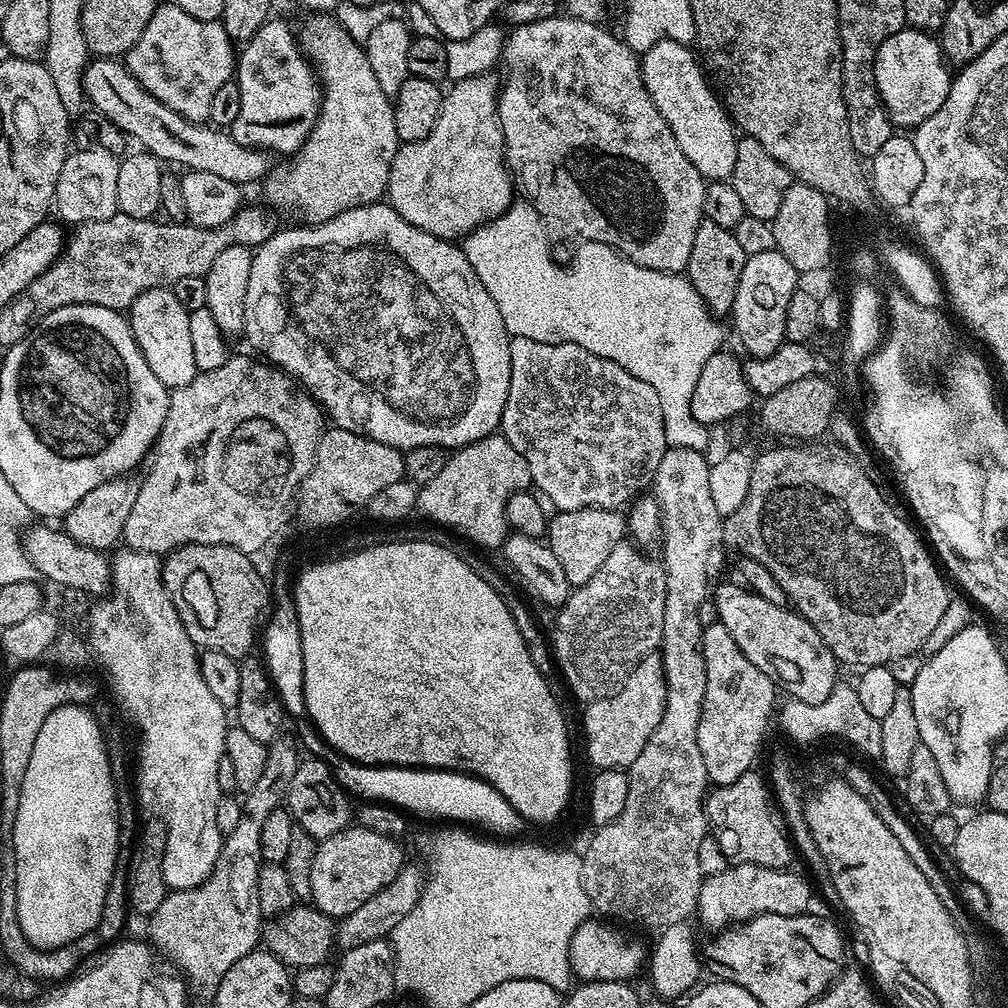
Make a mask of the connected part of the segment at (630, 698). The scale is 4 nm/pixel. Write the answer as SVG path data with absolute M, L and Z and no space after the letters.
M659 655L642 658L623 684L610 696L591 701L584 712L584 748L593 769L619 768L627 770L642 754L642 746L650 742L650 734L658 730L666 710L666 682Z

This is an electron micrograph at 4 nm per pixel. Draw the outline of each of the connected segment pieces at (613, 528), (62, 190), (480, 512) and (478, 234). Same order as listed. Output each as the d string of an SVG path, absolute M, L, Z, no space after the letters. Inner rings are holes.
M583 508L573 512L556 512L548 521L546 542L554 550L558 563L573 586L583 586L598 574L598 566L610 558L610 550L626 536L626 516L610 508Z
M80 146L69 151L62 166L62 174L58 174L56 183L55 215L60 215L59 219L65 225L69 224L68 226L102 222L106 218L115 216L118 211L119 165L120 160L114 154L110 154L110 150Z
M493 434L473 444L457 448L447 457L445 466L430 482L419 485L416 508L431 523L451 530L480 548L499 549L509 536L504 520L510 494L523 492L532 484L526 458L510 446L503 434Z
M514 202L498 218L486 222L481 228L463 237L462 247L474 274L486 286L486 294L494 298L498 314L506 326L509 337L521 336L534 342L551 344L577 344L598 358L606 358L622 366L634 378L642 378L646 386L654 386L658 402L662 402L662 422L669 448L688 447L703 453L708 444L709 429L694 418L690 398L702 374L702 366L710 362L715 352L721 351L724 328L719 319L704 305L698 290L687 275L659 272L630 262L620 252L598 242L584 242L576 252L576 261L569 268L559 268L552 261L548 249L548 232L536 207L527 202Z

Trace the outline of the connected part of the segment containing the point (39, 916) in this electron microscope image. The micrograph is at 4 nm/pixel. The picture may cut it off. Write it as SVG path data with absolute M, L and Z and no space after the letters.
M63 704L58 710L54 710L46 718L46 722L42 722L42 730L38 730L38 738L34 738L34 751L30 753L30 766L26 766L26 778L22 778L22 790L18 798L18 810L14 818L14 830L12 831L12 845L14 846L14 859L16 862L16 913L18 914L18 926L22 926L22 934L25 936L33 946L41 950L55 950L57 948L64 948L67 944L72 944L81 938L87 932L94 932L99 929L100 919L102 918L102 910L106 902L106 894L113 888L114 880L112 875L116 872L116 859L120 856L120 847L122 841L120 838L120 805L121 801L116 800L116 788L118 788L117 781L112 779L112 764L108 761L108 745L105 740L105 729L100 729L100 724L87 712L87 707L79 704Z

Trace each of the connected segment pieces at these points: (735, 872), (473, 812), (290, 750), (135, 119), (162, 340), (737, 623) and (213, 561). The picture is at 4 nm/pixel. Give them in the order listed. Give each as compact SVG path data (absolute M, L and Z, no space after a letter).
M732 864L726 870L722 870L722 874L714 874L713 876L705 876L700 881L700 893L698 894L698 902L696 903L695 915L700 916L700 920L706 927L711 930L723 930L731 925L741 923L752 919L754 916L764 916L767 912L770 914L782 914L783 916L803 916L809 911L808 903L812 900L812 888L799 876L798 873L792 872L788 868L767 868L761 864Z
M307 726L298 735L301 745L308 747L309 757L321 760L328 764L340 783L341 788L353 797L361 796L364 802L379 802L390 804L405 813L417 812L420 816L437 816L440 822L455 822L460 826L477 824L485 833L496 838L516 838L520 831L526 827L526 821L494 786L487 784L478 776L470 776L466 772L449 772L447 770L429 770L427 768L401 768L399 770L385 770L383 767L369 767L367 764L358 764L341 756L336 749L331 748L324 741L323 736L315 727Z
M277 738L268 745L266 770L262 770L262 778L258 778L254 790L250 790L243 797L240 806L242 818L238 818L238 827L230 830L223 837L220 857L214 870L206 878L206 882L190 890L169 891L164 897L162 906L158 906L158 910L154 910L146 920L149 936L147 939L153 949L184 977L190 985L191 995L195 999L197 996L204 1002L211 1001L215 996L216 987L220 985L222 978L226 978L226 970L230 970L230 966L234 966L238 958L246 958L246 954L257 951L262 940L262 917L258 906L258 874L262 863L259 857L262 846L262 825L275 808L285 803L290 790L290 781L294 779L294 770L298 770L302 759L301 753L296 753L297 741L284 739Z
M96 58L89 63L88 67L84 69L84 95L87 103L95 111L110 118L110 122L114 122L114 126L118 126L124 131L125 136L131 138L135 143L137 140L140 143L137 145L143 151L158 157L161 162L168 163L169 160L172 164L181 164L181 169L184 170L218 174L218 178L230 178L230 182L241 186L252 184L255 180L256 183L263 181L270 171L269 153L258 148L247 148L234 142L232 135L211 123L199 124L193 120L182 118L182 114L174 114L174 110L170 110L170 106L162 106L162 102L158 102L158 98L154 98L154 94L147 92L138 82L138 78L134 78L134 74L130 74L128 67L119 59Z
M171 287L151 288L142 294L127 309L126 319L132 327L134 338L138 342L138 348L142 350L142 356L146 358L150 370L170 390L181 388L197 376L194 364L194 349L190 339L190 318L186 306L174 298Z
M726 582L713 587L712 601L716 608L719 623L726 626L734 642L742 654L757 666L758 670L770 677L772 682L781 690L786 690L791 699L805 702L807 705L821 705L829 698L830 691L838 683L839 661L824 642L821 635L814 630L814 626L795 609L772 604L768 600L756 595L739 583Z
M196 545L179 546L168 552L161 563L161 576L168 597L174 602L183 626L196 647L208 651L220 650L228 657L237 660L245 658L259 639L272 611L272 595L267 579L263 578L254 560L247 554L228 545Z

